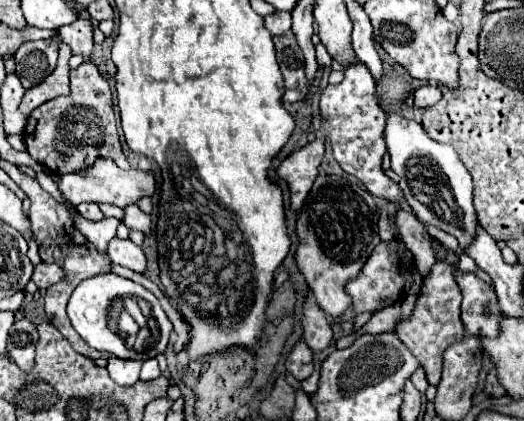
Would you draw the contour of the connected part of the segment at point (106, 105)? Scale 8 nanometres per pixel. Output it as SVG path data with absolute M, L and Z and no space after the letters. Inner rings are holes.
M82 62L78 68L70 70L70 88L70 94L64 96L64 100L50 100L28 114L24 142L30 156L54 174L82 170L86 166L92 166L100 156L112 158L118 168L130 168L118 138L110 86L102 78L94 62ZM86 146L96 148L96 152L78 152L78 148Z

